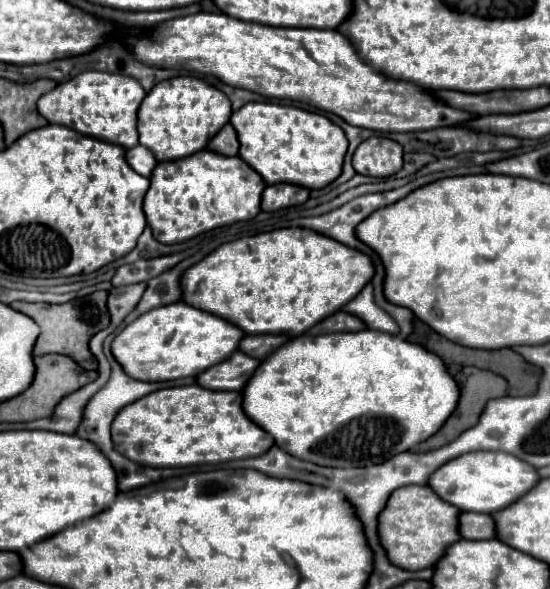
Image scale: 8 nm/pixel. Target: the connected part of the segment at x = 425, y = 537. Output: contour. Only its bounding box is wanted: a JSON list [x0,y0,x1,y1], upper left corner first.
[379,485,461,571]

